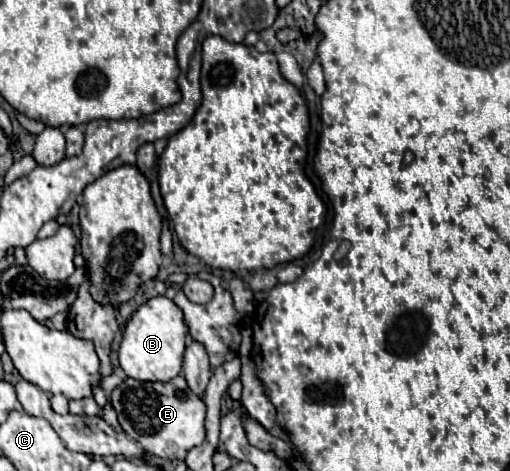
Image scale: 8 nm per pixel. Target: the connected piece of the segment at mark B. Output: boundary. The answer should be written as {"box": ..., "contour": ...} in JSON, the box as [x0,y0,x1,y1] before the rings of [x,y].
{"box":[119,297,187,381],"contour":[[[153,297],[139,305],[131,319],[125,325],[125,331],[119,341],[119,365],[125,371],[127,377],[139,379],[139,381],[169,381],[181,373],[183,353],[185,353],[185,341],[187,341],[187,327],[183,323],[183,311],[167,297]]]}

